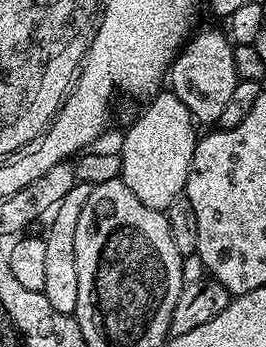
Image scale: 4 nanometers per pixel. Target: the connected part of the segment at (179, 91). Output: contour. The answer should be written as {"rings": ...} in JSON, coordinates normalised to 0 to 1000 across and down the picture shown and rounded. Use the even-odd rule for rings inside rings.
{"rings":[[[774,84],[737,104],[726,98],[635,190],[632,207],[635,259],[718,320],[726,346],[759,360],[823,352],[835,317],[898,231],[883,138],[857,101],[812,84]]]}

